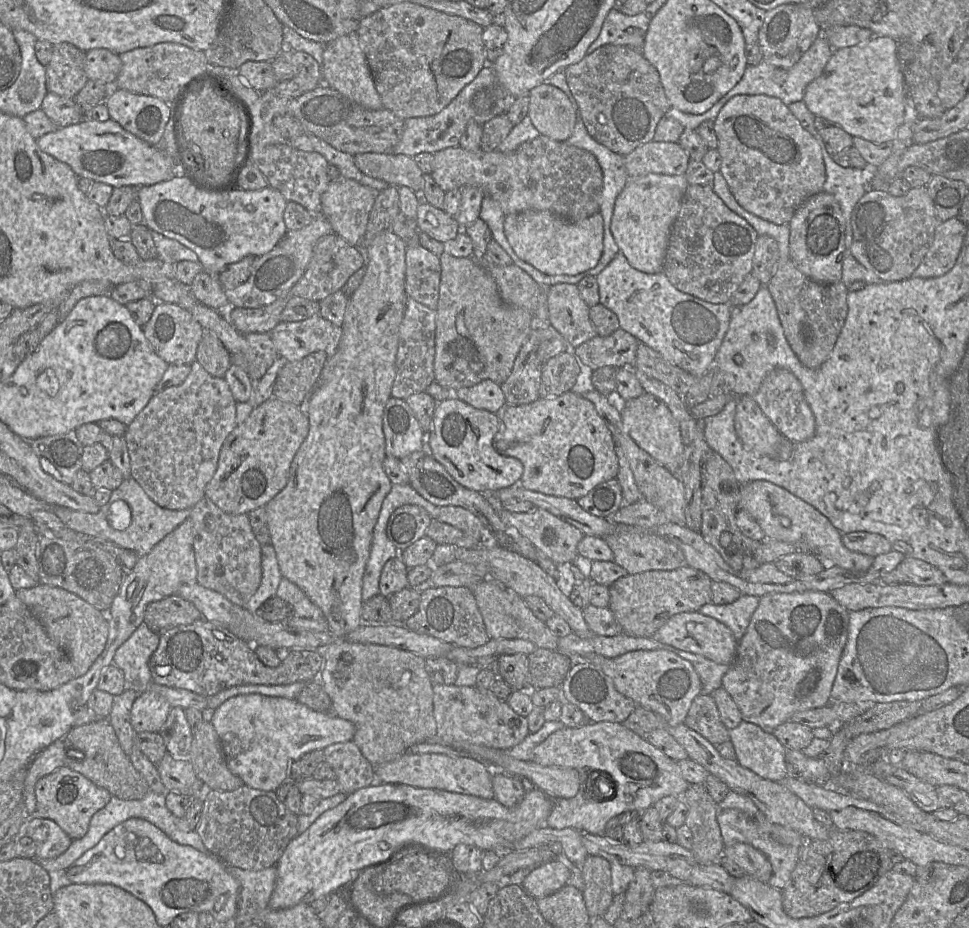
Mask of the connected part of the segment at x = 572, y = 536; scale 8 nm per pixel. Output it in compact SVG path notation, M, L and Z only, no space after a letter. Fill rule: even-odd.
M498 505L498 514L555 564L572 563L578 555L577 544L584 533L547 510L536 507L526 513L511 512Z

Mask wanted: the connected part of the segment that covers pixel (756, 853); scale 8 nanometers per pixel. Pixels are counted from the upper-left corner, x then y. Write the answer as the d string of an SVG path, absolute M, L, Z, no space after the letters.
M735 843L724 847L723 855L743 869L746 875L768 884L772 875L772 866L760 850L750 844Z

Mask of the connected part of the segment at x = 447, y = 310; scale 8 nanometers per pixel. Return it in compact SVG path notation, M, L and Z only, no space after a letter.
M448 251L439 258L441 281L436 310L435 381L452 391L485 379L501 385L511 374L520 348L532 330L533 315L523 308L506 304L499 295L495 280L475 258L455 257Z

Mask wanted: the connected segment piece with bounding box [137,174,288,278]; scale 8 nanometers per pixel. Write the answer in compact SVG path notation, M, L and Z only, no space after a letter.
M181 174L168 181L138 188L137 201L141 207L143 223L150 230L174 239L194 251L203 270L216 278L229 264L248 255L257 257L268 253L288 231L283 218L288 201L278 190L269 186L255 191L237 189L225 193L211 193L197 189Z

